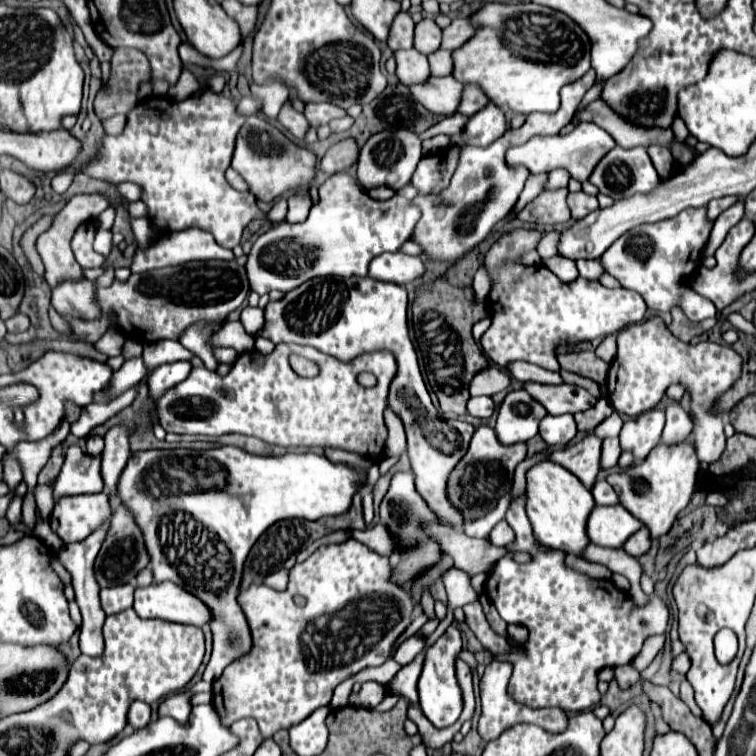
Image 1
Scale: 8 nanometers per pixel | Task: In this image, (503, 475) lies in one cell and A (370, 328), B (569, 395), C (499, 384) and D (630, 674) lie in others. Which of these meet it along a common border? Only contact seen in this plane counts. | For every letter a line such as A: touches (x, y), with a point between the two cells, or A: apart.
A: touches (451, 473)
B: apart
C: apart
D: apart

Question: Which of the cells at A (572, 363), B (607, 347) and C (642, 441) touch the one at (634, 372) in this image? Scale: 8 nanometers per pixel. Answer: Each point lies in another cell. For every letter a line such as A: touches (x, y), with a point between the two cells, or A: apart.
A: touches (607, 376)
B: touches (616, 348)
C: touches (640, 414)

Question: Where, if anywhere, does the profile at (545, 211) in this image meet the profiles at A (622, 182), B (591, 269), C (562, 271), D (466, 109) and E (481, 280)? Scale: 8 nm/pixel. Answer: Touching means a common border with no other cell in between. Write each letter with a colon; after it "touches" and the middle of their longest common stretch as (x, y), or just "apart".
A: apart
B: apart
C: apart
D: apart
E: apart

